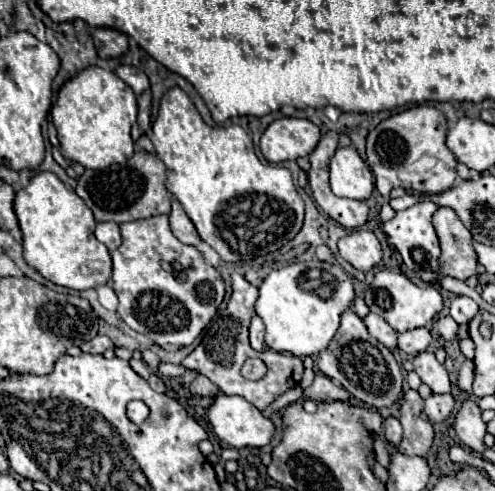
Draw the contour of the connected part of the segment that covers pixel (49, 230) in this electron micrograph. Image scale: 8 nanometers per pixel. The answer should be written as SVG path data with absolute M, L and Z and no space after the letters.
M38 172L24 190L16 192L14 212L22 230L22 250L26 262L46 280L72 288L90 290L106 284L112 272L112 258L94 236L94 216L84 200L64 186L54 172Z

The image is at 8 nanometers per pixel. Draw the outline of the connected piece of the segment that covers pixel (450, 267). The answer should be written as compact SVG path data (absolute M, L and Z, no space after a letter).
M438 208L434 214L436 234L440 238L440 266L436 270L421 270L420 278L424 282L438 282L444 276L466 280L476 274L478 256L472 248L472 236L464 224L450 212L450 208Z

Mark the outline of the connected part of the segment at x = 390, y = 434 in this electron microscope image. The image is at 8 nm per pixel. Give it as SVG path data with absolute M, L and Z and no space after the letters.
M390 416L384 420L384 432L386 432L386 440L392 444L392 446L398 446L400 444L400 438L402 438L402 426L400 426L400 420Z

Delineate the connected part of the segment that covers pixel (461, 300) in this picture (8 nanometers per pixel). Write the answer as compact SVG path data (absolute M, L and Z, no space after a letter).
M456 296L450 304L450 316L459 325L468 324L476 316L476 302L466 296Z

